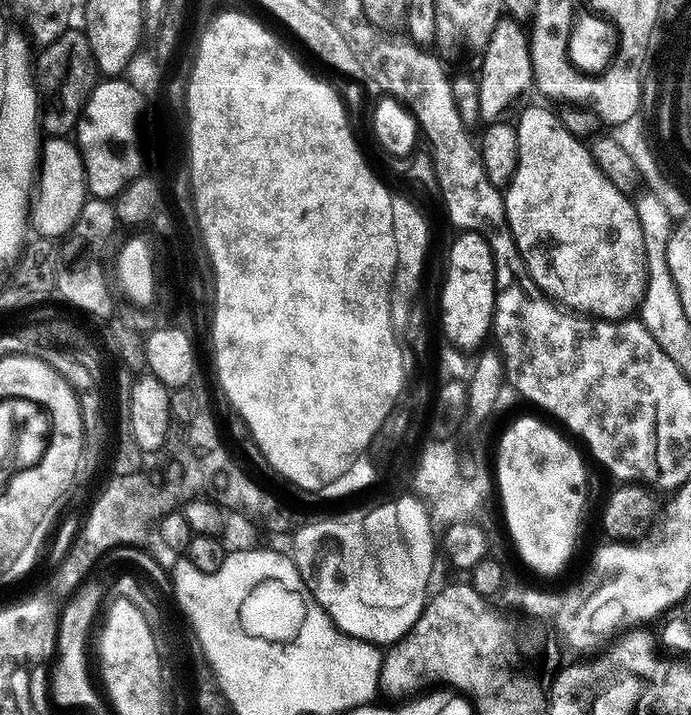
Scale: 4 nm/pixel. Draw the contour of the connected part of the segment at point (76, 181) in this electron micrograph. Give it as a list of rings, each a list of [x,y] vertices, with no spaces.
[[[54,136],[43,141],[38,165],[38,183],[34,188],[34,199],[30,205],[30,228],[37,237],[53,242],[71,232],[82,206],[90,198],[86,170],[80,149],[71,139]]]

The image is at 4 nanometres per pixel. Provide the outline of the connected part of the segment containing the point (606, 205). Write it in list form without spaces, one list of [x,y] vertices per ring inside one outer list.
[[[525,107],[515,117],[517,120],[514,120],[514,127],[518,134],[518,166],[514,170],[514,178],[508,183],[507,188],[503,189],[508,228],[512,231],[512,237],[518,246],[522,262],[526,262],[526,270],[530,274],[530,278],[534,278],[537,286],[549,298],[555,300],[561,308],[598,320],[627,320],[639,309],[648,285],[648,262],[644,253],[642,226],[638,222],[636,205],[630,199],[629,193],[620,192],[618,186],[614,186],[614,182],[610,182],[610,178],[606,178],[606,174],[602,174],[602,170],[598,170],[589,145],[585,141],[579,140],[577,136],[570,135],[562,127],[559,115],[555,111],[552,113],[547,112],[544,108],[527,108]]]

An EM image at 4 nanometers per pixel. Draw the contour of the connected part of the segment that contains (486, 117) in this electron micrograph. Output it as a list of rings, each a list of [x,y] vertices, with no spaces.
[[[509,14],[501,15],[500,20],[494,22],[494,30],[490,33],[490,42],[486,42],[479,60],[478,83],[480,86],[481,121],[503,121],[507,117],[504,116],[507,112],[513,111],[512,113],[515,113],[525,103],[523,100],[528,95],[533,95],[534,92],[534,70],[532,69],[528,32],[525,25]]]

